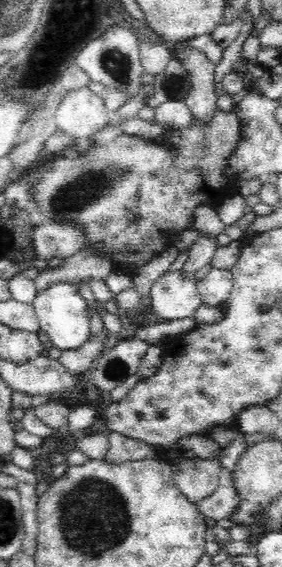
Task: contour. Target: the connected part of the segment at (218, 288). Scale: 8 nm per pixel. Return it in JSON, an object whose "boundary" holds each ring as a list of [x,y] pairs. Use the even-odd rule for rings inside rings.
{"boundary":[[[213,267],[202,280],[196,282],[196,288],[204,305],[218,306],[225,303],[233,288],[231,270]]]}

